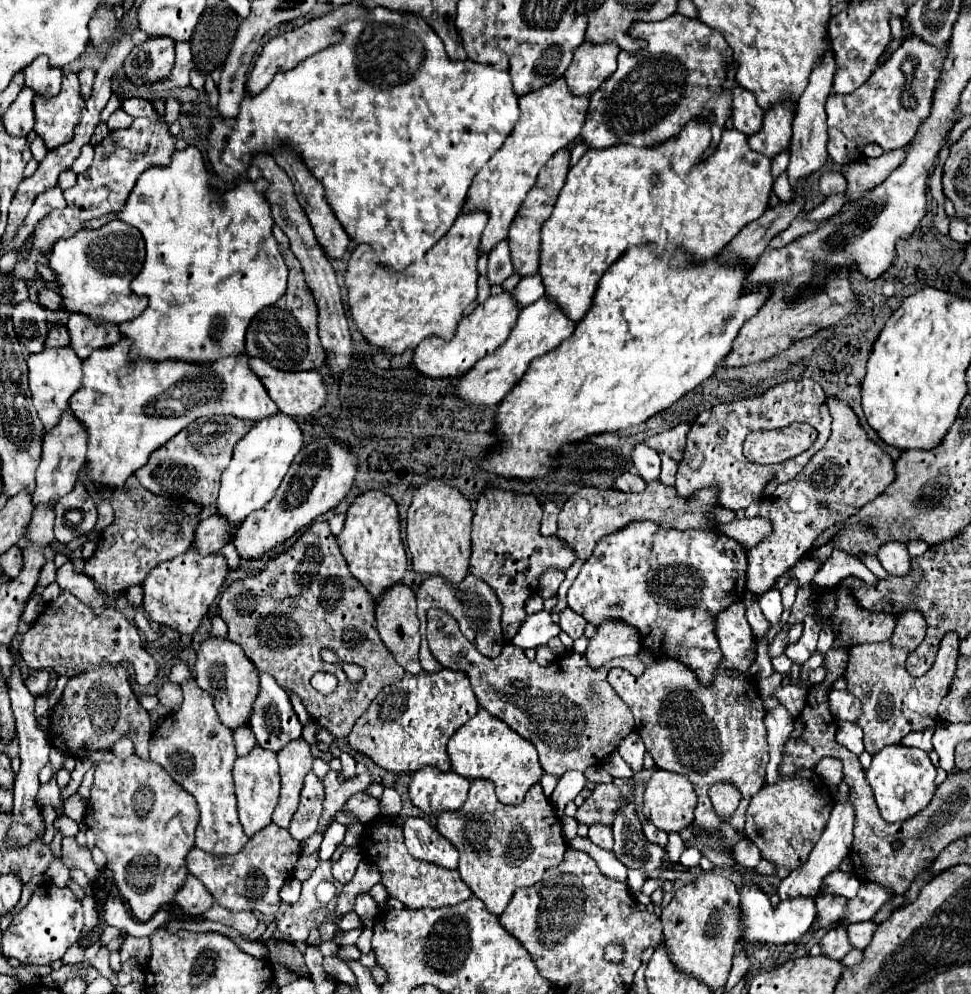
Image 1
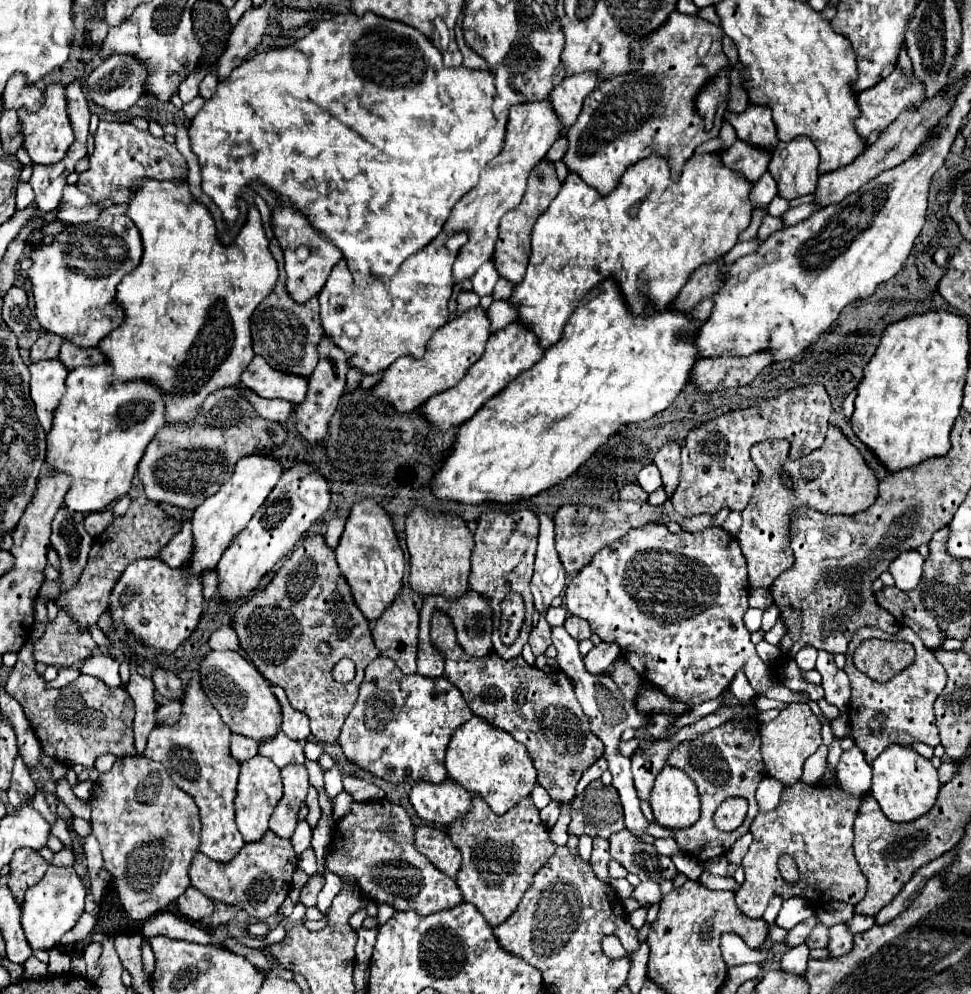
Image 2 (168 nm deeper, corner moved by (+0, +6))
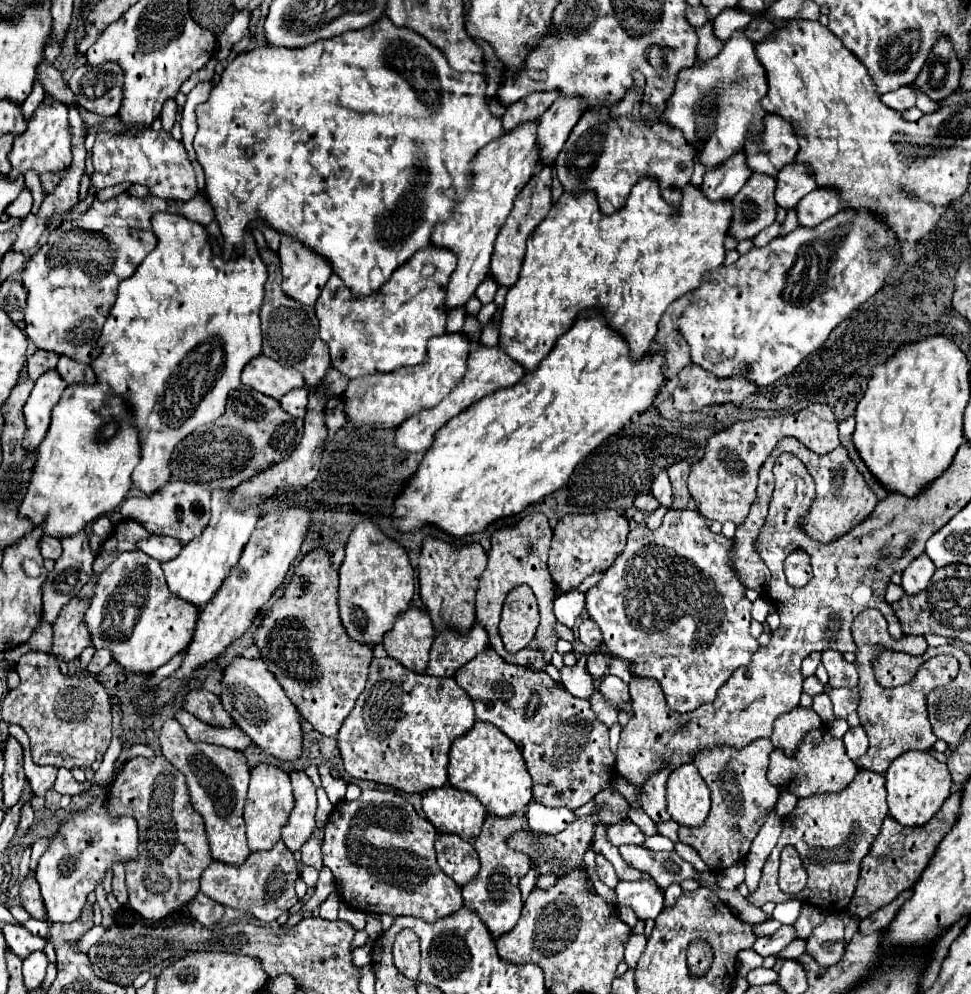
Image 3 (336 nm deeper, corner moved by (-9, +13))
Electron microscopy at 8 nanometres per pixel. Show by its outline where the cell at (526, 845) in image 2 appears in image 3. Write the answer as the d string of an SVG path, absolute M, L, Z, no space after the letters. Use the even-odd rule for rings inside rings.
M486 814L482 834L476 836L472 842L472 846L476 848L476 852L480 856L480 872L468 884L462 886L464 906L478 912L480 920L488 926L488 930L492 932L494 938L498 938L500 934L504 934L516 926L522 904L524 904L518 882L520 882L520 878L526 876L526 872L530 872L532 860L528 858L528 854L512 850L508 846L508 838L518 830L528 830L526 814L524 816L512 814L506 818Z

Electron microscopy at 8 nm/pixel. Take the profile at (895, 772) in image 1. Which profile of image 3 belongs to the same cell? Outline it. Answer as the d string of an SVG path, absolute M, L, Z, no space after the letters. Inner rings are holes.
M910 750L896 758L886 770L886 790L888 790L888 808L894 820L904 826L922 826L926 824L952 794L950 770L944 762L938 762L930 752Z

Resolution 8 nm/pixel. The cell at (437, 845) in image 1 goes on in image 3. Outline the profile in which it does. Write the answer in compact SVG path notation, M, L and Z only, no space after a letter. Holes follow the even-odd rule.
M438 834L436 838L436 854L438 854L438 866L458 884L464 886L464 882L472 880L472 876L478 874L480 862L474 846L460 838L458 834Z

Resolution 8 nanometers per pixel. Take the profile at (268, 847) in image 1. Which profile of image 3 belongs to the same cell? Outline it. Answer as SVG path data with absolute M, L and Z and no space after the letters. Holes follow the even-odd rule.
M282 840L276 842L272 850L252 852L244 864L224 864L214 860L200 878L200 892L214 898L224 906L232 906L254 914L262 922L274 922L282 912L290 910L298 898L294 892L294 882L298 878L298 864L294 854L284 846Z

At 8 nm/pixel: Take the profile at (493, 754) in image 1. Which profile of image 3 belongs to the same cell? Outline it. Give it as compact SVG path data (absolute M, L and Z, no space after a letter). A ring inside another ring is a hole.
M476 722L464 736L456 738L450 748L448 782L474 794L490 814L510 816L532 802L532 776L526 768L524 754L502 730L488 722Z

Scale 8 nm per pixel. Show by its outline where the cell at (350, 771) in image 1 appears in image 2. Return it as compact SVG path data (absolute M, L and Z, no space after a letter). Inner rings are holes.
M333 767L333 769L325 771L323 779L325 779L325 793L327 793L329 803L331 803L331 807L333 807L335 795L339 795L339 793L343 791L343 777L341 777L341 771L339 771L337 767Z

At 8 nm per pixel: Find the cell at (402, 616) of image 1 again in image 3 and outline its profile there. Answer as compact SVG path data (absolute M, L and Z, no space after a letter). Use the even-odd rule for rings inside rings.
M408 608L404 610L390 632L386 632L382 646L388 656L414 672L424 672L428 664L430 644L434 640L434 626L426 610Z

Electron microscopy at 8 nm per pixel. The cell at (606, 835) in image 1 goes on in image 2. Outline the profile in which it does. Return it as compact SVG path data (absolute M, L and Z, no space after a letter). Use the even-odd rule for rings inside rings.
M595 837L593 839L593 851L591 851L591 867L595 869L595 875L601 877L603 881L609 883L609 873L607 873L607 863L609 863L609 841Z

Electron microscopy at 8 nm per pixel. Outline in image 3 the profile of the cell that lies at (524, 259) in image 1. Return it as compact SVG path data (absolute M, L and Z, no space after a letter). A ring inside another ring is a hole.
M542 166L542 170L532 176L528 186L524 186L524 190L516 196L514 208L512 208L506 224L502 226L502 230L500 230L498 238L496 238L490 274L502 286L510 288L510 286L514 286L518 282L518 274L522 270L522 262L524 262L524 254L526 254L526 238L546 218L548 210L552 208L552 178L554 178L554 168L552 166Z

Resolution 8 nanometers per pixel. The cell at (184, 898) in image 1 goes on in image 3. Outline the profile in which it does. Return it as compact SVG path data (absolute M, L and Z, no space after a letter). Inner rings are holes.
M202 892L196 894L196 898L188 904L188 908L190 908L190 914L192 914L200 924L204 924L204 926L212 926L212 924L218 922L218 920L222 918L222 914L224 914L224 906L218 904L218 902L214 902L212 898L208 898L208 896L202 894Z

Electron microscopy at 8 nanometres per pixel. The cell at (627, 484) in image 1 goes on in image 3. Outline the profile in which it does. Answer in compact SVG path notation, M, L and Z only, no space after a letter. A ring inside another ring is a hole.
M648 492L648 494L638 494L638 496L634 498L634 504L636 504L640 510L644 510L644 512L654 512L654 510L658 508L658 500L652 498L650 492Z

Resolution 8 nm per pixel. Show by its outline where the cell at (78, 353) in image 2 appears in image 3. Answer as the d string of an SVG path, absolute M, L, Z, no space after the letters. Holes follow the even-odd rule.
M60 356L60 362L56 368L60 370L60 374L64 374L64 380L68 384L72 384L72 382L92 382L94 384L96 382L96 374L90 364L82 364L72 358Z

